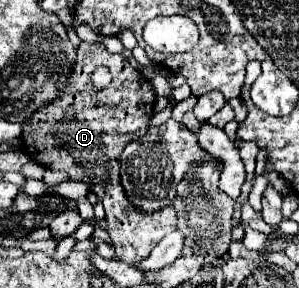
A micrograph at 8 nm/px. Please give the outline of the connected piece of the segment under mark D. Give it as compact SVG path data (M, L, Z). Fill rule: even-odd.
M82 41L76 49L76 63L64 77L58 97L22 123L22 151L52 171L68 173L72 181L88 183L92 193L98 195L98 201L106 209L106 229L116 247L116 259L128 265L148 257L154 245L176 229L172 207L148 213L140 211L128 201L124 187L120 185L120 153L126 141L132 141L148 129L154 99L156 93L152 83L146 81L138 69L130 67L122 55L108 53L104 45ZM98 65L108 67L112 73L112 83L102 91L94 91L90 83L90 73Z

